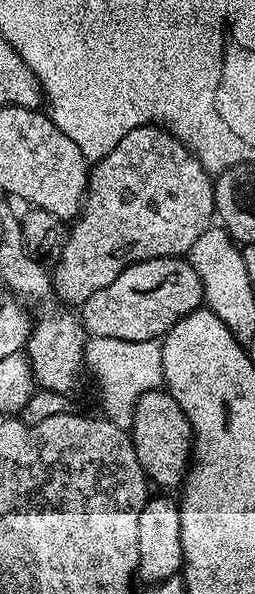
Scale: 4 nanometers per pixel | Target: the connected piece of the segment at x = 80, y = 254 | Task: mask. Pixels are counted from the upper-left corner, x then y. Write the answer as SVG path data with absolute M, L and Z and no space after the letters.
M161 125L136 128L128 132L128 136L124 136L124 140L120 140L120 144L116 144L108 156L93 163L81 211L73 219L71 226L74 227L68 230L68 237L56 254L58 267L52 270L53 293L71 302L66 303L71 307L81 307L88 296L92 296L92 292L108 288L108 284L112 284L112 280L116 280L116 276L120 276L120 272L132 264L153 258L189 255L192 244L204 236L215 218L214 182L198 157L175 134Z

